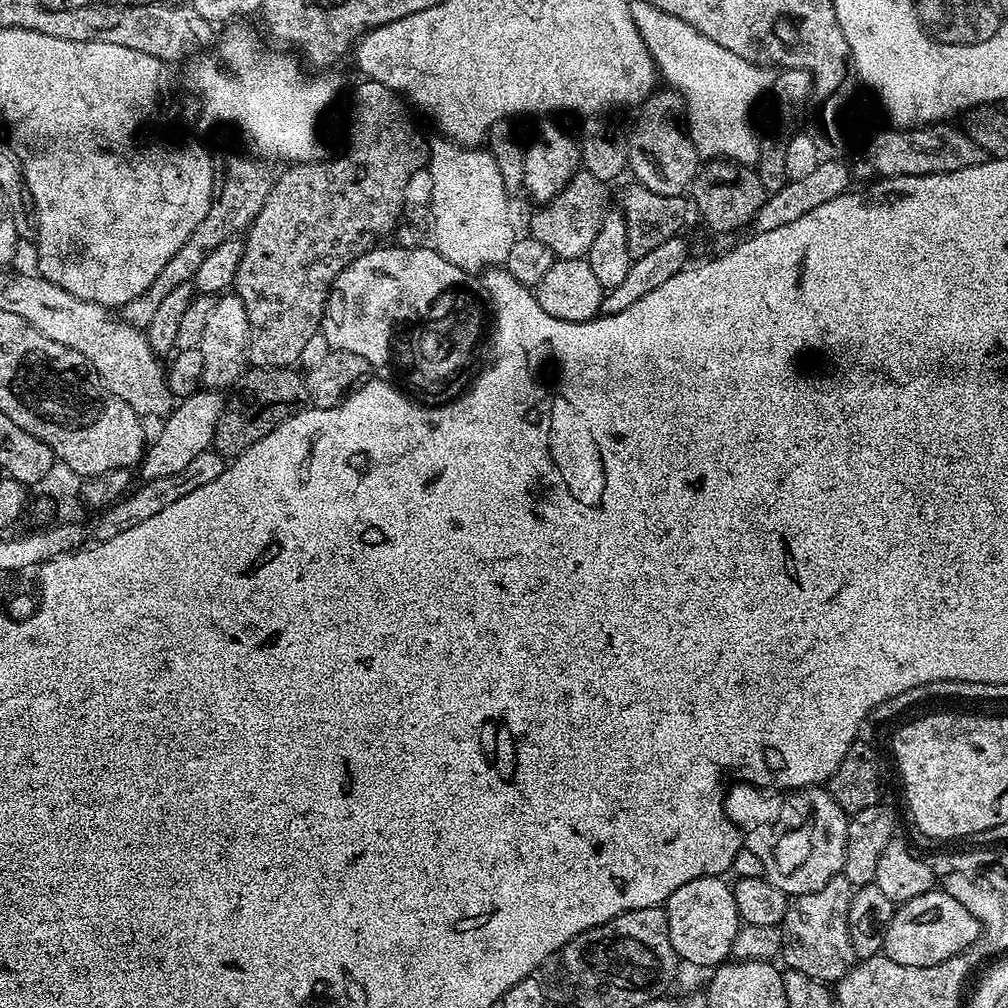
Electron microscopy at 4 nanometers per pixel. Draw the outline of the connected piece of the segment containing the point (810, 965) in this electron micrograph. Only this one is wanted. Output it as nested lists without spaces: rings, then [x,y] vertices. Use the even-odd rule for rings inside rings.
[[[843,874],[830,878],[826,886],[810,894],[791,897],[784,915],[782,946],[779,959],[785,969],[810,974],[825,982],[841,980],[857,963],[854,946],[850,946],[848,911],[854,889]]]

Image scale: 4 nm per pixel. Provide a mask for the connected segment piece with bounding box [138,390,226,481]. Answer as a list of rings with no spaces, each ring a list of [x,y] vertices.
[[[201,390],[183,397],[173,407],[160,425],[161,434],[149,443],[144,450],[144,458],[138,465],[138,476],[141,481],[153,480],[166,474],[178,474],[198,454],[209,451],[213,447],[212,439],[218,426],[218,418],[222,414],[226,400],[219,391]]]

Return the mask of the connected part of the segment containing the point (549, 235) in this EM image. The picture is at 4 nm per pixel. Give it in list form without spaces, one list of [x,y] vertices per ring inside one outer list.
[[[579,171],[573,180],[553,198],[553,200],[541,203],[540,208],[532,216],[527,231],[538,242],[550,246],[550,250],[561,260],[585,259],[594,246],[594,237],[598,230],[602,230],[602,222],[606,215],[604,208],[605,181],[594,178],[594,174]]]

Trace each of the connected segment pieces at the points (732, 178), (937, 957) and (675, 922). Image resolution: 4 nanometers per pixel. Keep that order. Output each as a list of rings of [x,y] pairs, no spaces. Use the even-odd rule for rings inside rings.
[[[713,158],[701,167],[690,189],[690,200],[700,211],[700,216],[713,228],[713,233],[728,234],[739,224],[744,224],[755,217],[763,206],[766,193],[762,182],[758,182],[755,167],[746,164],[733,164],[723,158]]]
[[[933,890],[918,898],[910,898],[893,911],[882,952],[893,964],[929,968],[948,963],[951,956],[967,953],[981,936],[980,922],[966,910],[966,906],[962,906],[962,902],[950,898],[950,894],[942,890]]]
[[[718,876],[694,878],[686,886],[678,886],[662,907],[670,930],[670,946],[685,965],[697,964],[700,968],[715,969],[732,956],[734,938],[741,926],[738,906],[734,906],[732,884]]]

